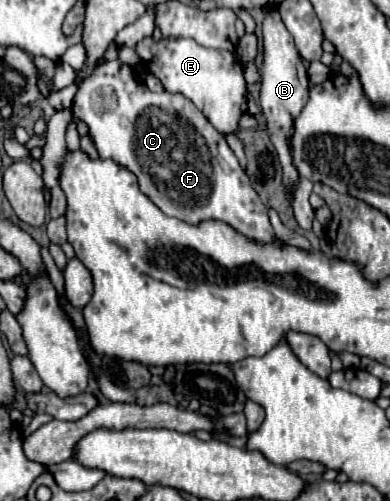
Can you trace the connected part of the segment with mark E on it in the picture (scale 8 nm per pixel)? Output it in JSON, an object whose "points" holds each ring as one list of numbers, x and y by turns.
{"points":[[144,37,136,43,136,55,140,57,142,67,162,81,168,93,182,93,188,97,220,131,222,135,234,133,240,117,240,105,246,97,246,79,244,67,236,59,232,51,218,51,198,45,194,39,170,39,162,37,154,41,152,37]]}

